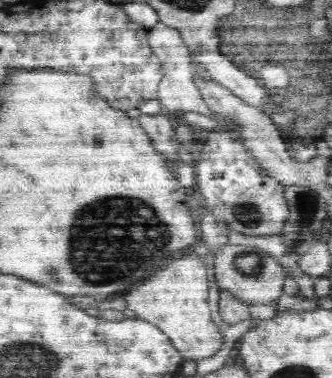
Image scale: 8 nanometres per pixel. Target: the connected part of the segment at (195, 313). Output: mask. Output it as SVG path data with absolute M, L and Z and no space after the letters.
M191 247L181 250L181 256L173 256L163 268L155 270L149 278L145 278L141 286L128 288L121 294L127 302L126 308L159 328L184 358L197 362L220 350L221 333L209 310L209 274L205 257Z

